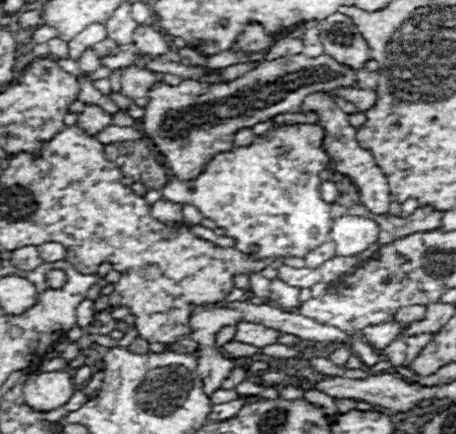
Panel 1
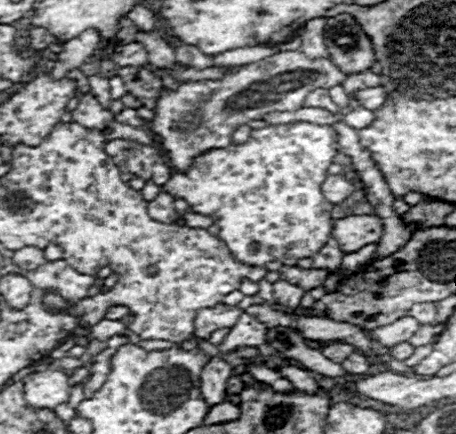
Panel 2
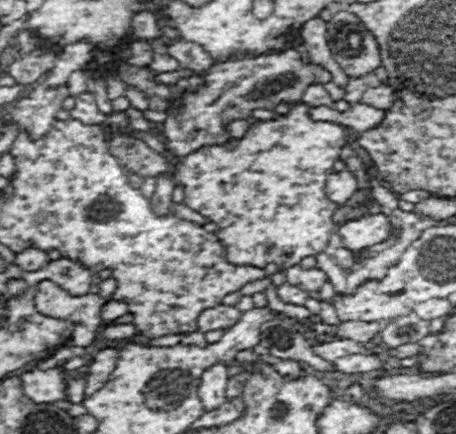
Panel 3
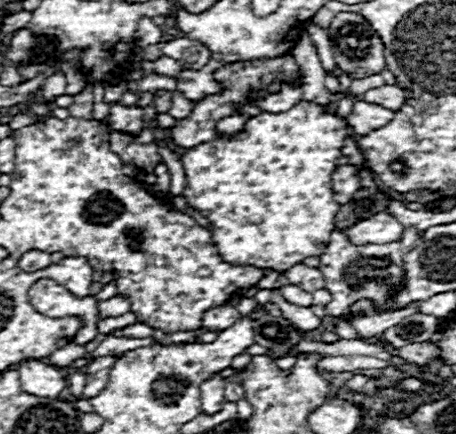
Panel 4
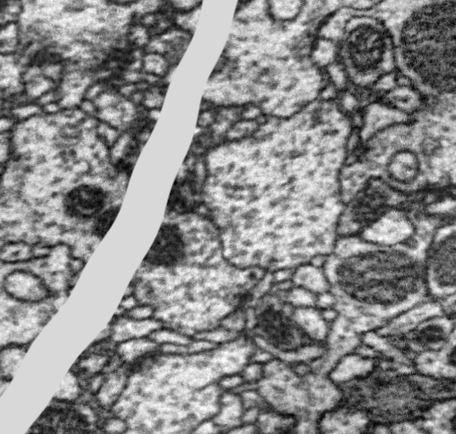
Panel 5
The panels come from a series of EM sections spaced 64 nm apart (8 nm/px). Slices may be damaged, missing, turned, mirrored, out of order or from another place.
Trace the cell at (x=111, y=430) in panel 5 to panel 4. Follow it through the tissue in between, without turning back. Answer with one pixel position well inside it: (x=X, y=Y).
(x=91, y=423)

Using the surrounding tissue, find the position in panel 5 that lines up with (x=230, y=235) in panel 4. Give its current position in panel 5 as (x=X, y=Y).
(x=238, y=239)

